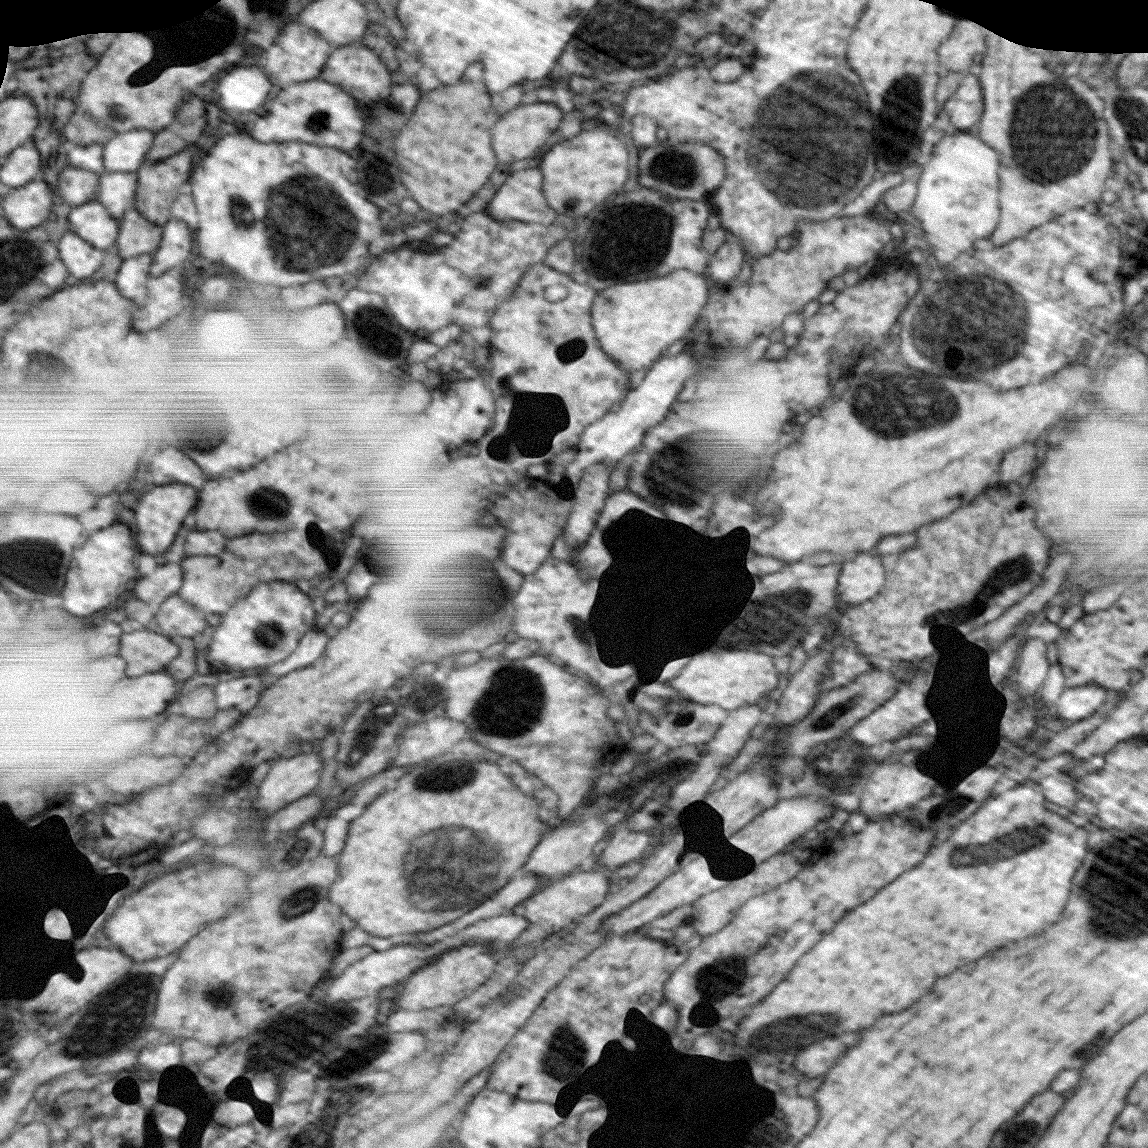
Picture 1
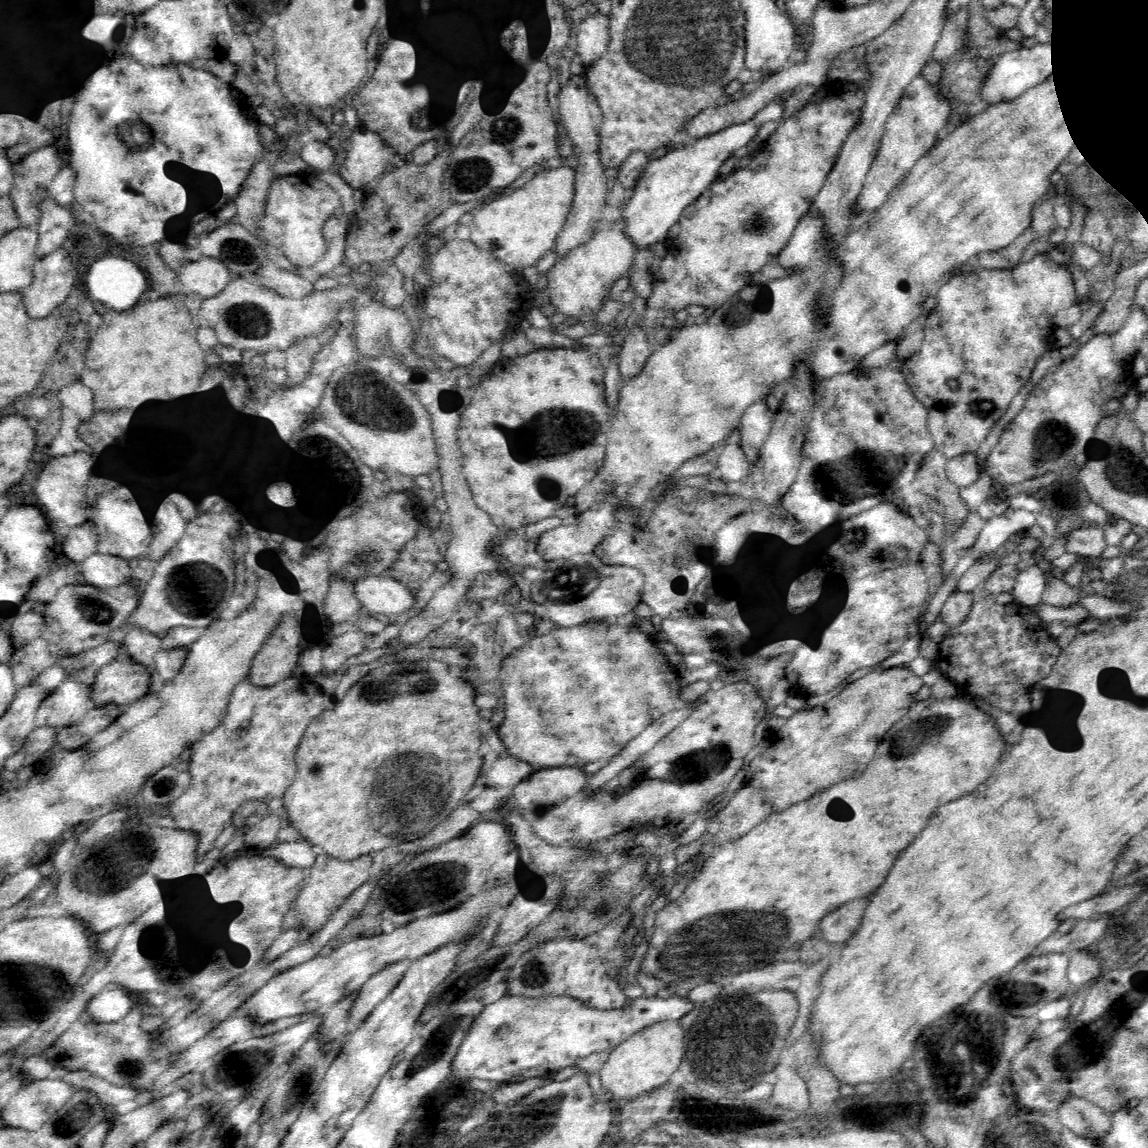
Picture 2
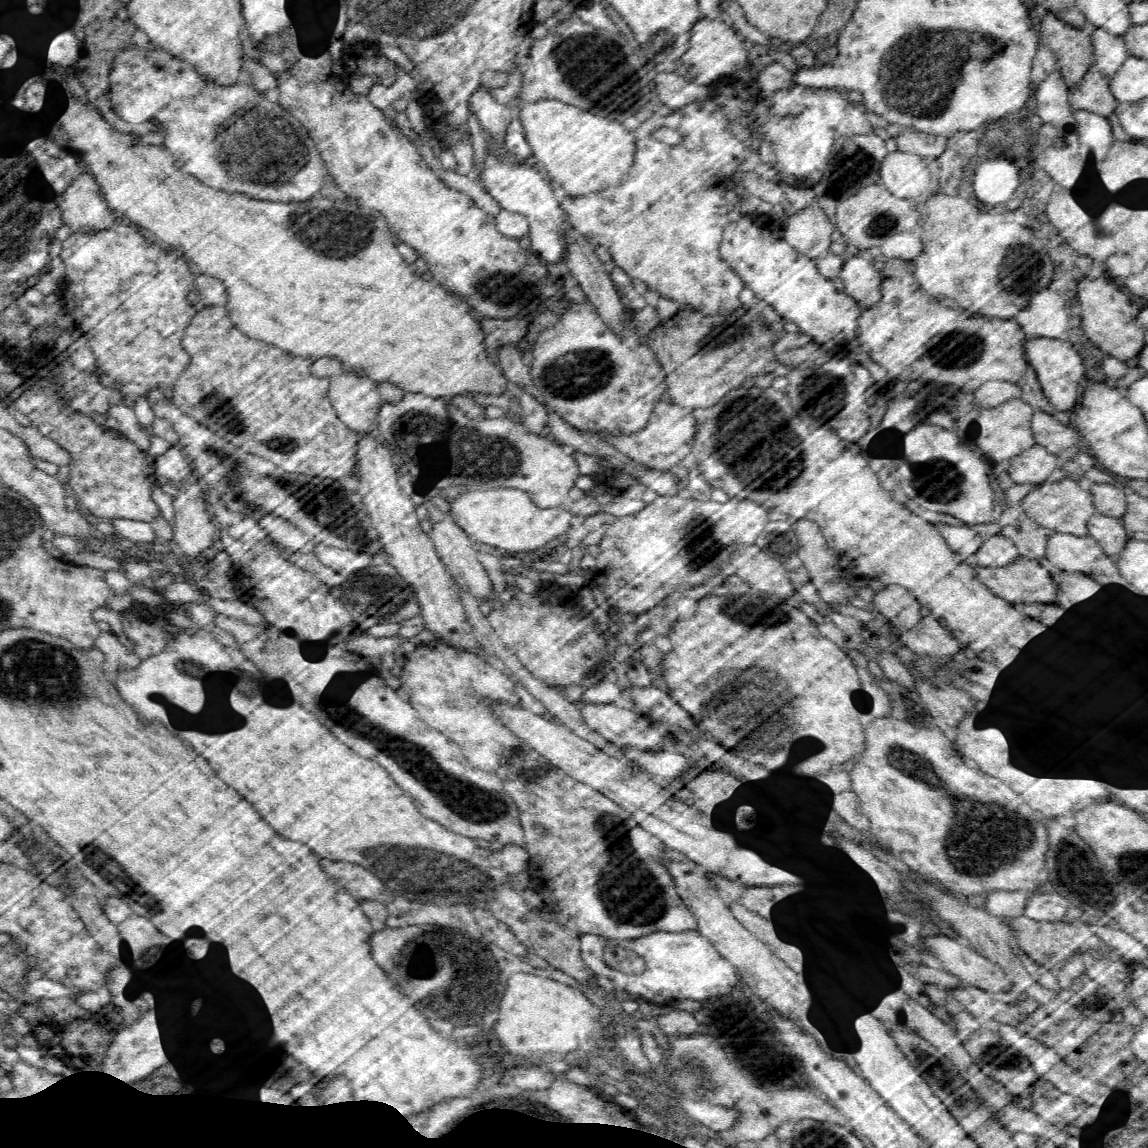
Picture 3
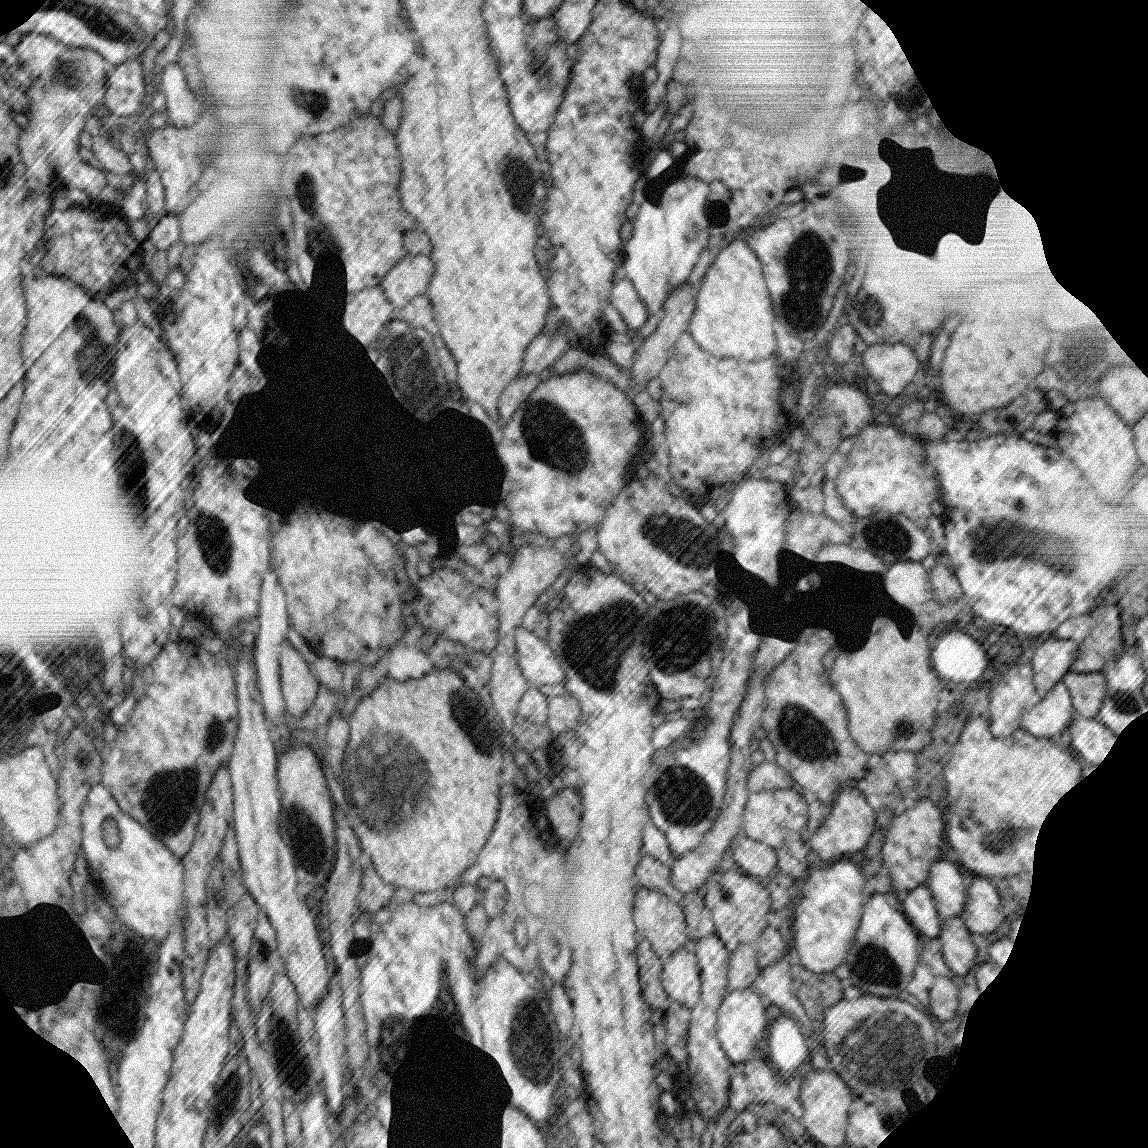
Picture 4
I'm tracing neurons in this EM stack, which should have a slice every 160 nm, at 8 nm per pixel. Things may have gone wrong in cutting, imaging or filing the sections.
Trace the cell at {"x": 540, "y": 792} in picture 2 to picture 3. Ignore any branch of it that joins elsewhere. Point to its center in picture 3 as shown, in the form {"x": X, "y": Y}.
{"x": 622, "y": 728}

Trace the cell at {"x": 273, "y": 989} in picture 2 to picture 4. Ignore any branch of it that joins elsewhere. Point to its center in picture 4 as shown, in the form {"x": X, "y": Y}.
{"x": 268, "y": 868}

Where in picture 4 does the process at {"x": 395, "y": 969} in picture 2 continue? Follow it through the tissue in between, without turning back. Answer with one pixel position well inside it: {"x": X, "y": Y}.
{"x": 265, "y": 963}

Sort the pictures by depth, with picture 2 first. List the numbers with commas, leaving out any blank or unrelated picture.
2, 4, 3, 1

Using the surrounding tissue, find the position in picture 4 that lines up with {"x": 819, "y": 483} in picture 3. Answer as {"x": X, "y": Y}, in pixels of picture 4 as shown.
{"x": 605, "y": 703}

